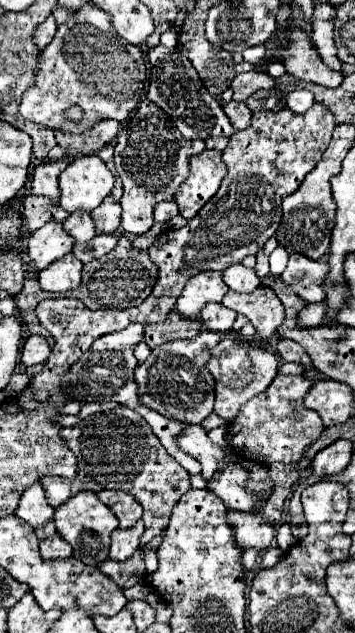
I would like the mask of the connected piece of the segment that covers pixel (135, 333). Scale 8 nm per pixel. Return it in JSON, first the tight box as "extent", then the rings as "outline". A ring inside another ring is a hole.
{"extent":[64,323,202,473],"outline":[[[132,323],[122,331],[110,333],[110,335],[102,335],[100,339],[96,339],[90,347],[90,351],[86,351],[82,355],[82,359],[70,369],[70,373],[64,377],[64,389],[68,387],[68,395],[72,395],[72,399],[84,401],[84,403],[92,403],[92,401],[116,401],[122,405],[128,405],[130,409],[134,409],[138,415],[142,415],[148,425],[154,429],[156,437],[160,439],[160,443],[166,447],[166,451],[190,473],[200,473],[202,465],[198,465],[198,461],[194,457],[190,457],[188,453],[182,453],[176,447],[174,437],[180,433],[180,429],[184,427],[178,421],[166,419],[160,413],[156,413],[154,409],[146,407],[140,401],[138,395],[138,383],[134,379],[134,367],[136,367],[136,357],[134,357],[134,347],[144,341],[144,327],[140,323]]]}

